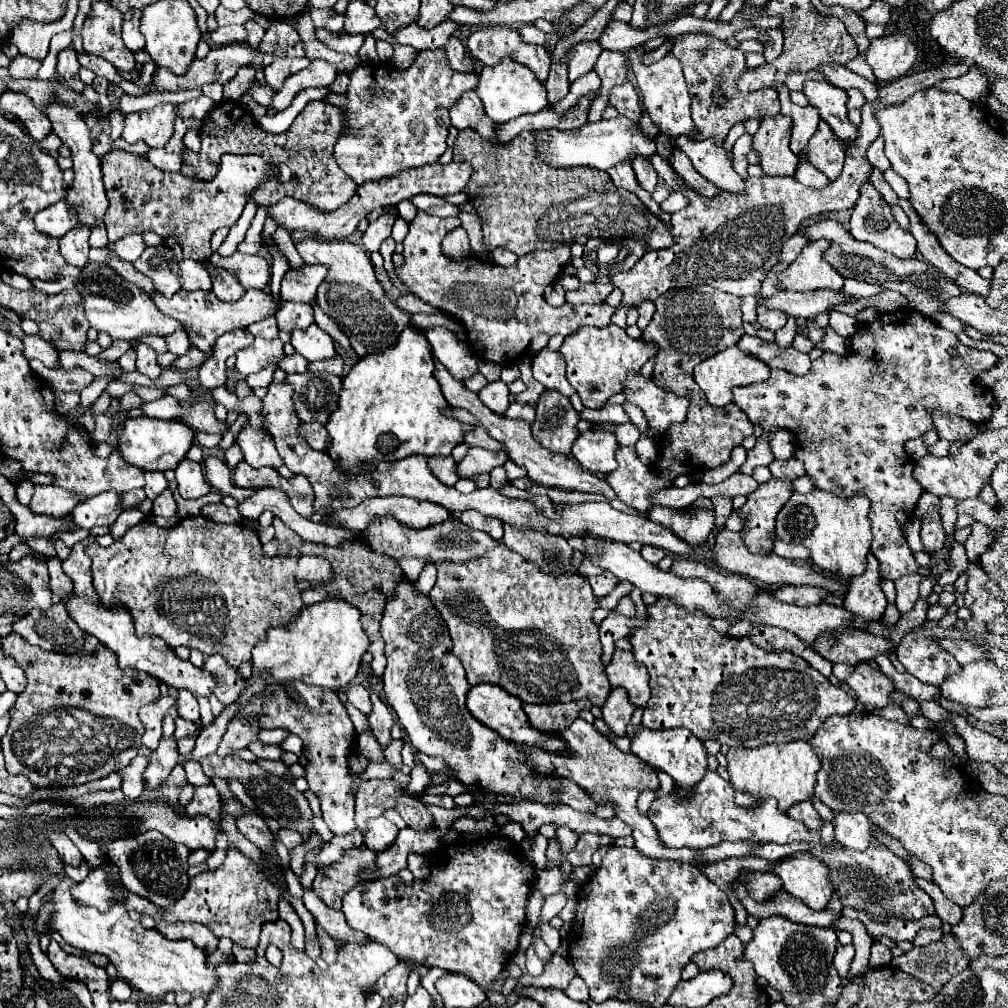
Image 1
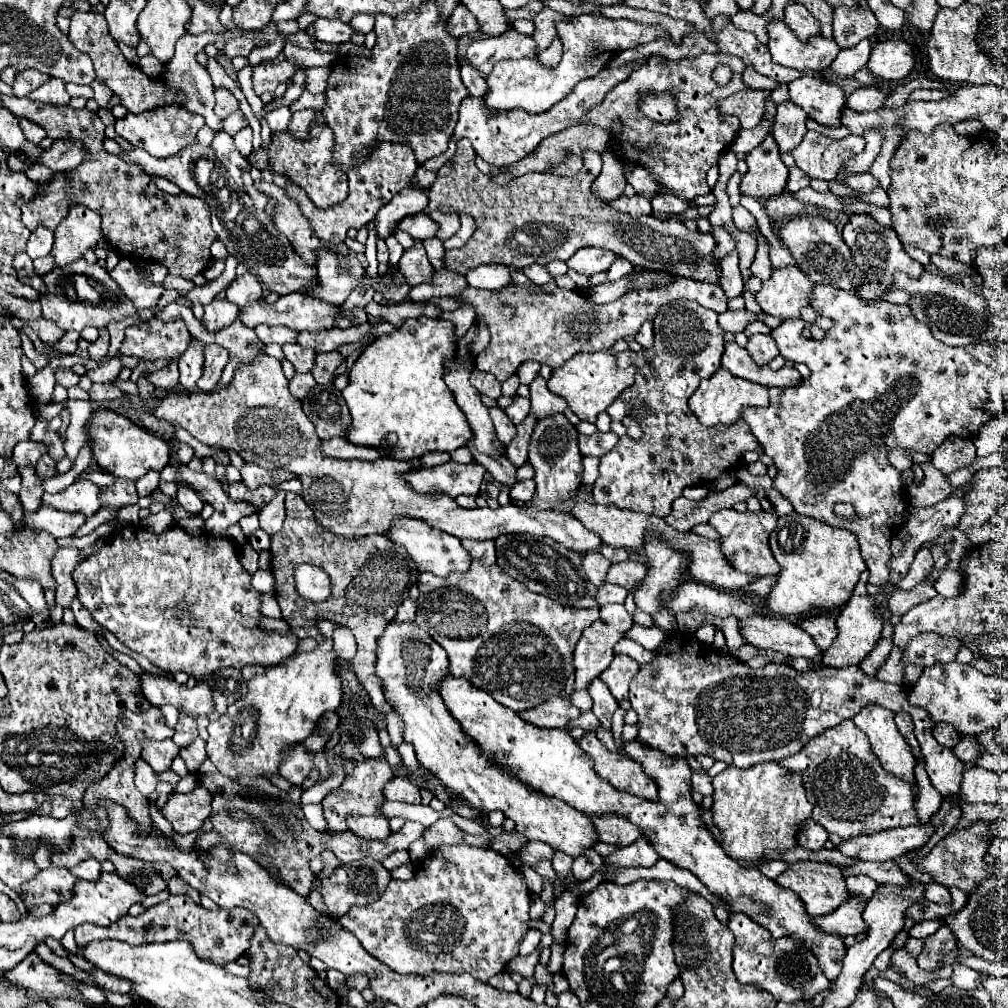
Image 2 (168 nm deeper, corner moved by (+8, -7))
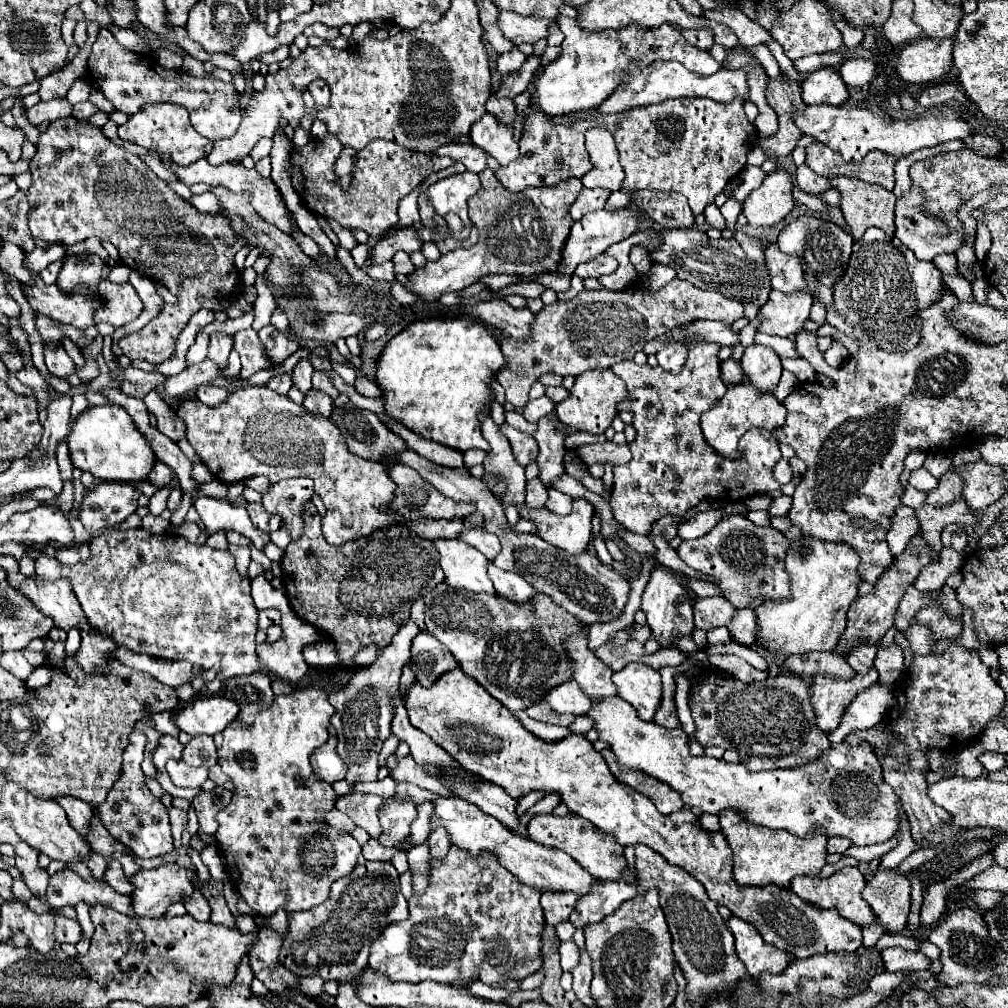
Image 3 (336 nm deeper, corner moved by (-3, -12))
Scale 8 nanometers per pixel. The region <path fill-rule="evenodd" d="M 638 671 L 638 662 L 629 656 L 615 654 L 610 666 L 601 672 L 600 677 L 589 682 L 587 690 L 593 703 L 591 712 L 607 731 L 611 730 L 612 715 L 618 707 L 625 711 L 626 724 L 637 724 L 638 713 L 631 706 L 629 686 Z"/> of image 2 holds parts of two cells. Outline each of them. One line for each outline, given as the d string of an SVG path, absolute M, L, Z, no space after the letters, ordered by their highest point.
M615 654L610 666L600 674L600 680L608 685L613 698L617 700L619 707L624 709L625 723L629 725L638 722L638 713L632 708L629 699L629 686L638 671L638 662L629 656Z
M600 677L591 680L587 686L587 690L589 698L591 698L593 703L591 712L596 715L601 726L607 731L610 731L612 715L619 707L617 700L613 698L608 685L602 682Z

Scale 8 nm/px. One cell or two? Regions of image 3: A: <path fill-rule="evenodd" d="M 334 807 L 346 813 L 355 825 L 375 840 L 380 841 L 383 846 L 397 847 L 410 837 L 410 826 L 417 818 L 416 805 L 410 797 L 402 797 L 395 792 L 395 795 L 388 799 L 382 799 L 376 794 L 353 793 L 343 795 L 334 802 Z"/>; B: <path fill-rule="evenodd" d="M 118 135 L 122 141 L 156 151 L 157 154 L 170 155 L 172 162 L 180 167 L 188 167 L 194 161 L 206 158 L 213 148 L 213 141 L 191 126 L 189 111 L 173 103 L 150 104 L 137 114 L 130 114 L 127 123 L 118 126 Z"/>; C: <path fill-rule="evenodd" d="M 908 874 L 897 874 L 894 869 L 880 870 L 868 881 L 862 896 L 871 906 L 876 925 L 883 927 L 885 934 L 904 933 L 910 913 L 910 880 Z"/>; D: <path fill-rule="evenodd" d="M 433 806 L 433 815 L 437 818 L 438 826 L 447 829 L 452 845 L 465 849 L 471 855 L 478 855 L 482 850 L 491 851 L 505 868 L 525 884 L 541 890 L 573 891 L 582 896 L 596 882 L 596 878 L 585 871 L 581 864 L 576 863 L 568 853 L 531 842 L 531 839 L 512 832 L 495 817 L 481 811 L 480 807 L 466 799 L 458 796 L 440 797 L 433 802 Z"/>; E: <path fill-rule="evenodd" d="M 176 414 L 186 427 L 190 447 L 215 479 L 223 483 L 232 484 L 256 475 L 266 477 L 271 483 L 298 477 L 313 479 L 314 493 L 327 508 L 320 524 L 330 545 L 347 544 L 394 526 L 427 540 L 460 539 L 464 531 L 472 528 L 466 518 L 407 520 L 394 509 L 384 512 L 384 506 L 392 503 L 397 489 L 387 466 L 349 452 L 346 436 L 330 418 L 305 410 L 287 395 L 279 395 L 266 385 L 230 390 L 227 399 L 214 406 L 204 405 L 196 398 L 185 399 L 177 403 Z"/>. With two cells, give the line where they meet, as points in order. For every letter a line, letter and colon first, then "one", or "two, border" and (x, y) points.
A: two, border (382, 799), (377, 808), (378, 821), (381, 827), (378, 839)
B: one
C: one
D: one
E: one

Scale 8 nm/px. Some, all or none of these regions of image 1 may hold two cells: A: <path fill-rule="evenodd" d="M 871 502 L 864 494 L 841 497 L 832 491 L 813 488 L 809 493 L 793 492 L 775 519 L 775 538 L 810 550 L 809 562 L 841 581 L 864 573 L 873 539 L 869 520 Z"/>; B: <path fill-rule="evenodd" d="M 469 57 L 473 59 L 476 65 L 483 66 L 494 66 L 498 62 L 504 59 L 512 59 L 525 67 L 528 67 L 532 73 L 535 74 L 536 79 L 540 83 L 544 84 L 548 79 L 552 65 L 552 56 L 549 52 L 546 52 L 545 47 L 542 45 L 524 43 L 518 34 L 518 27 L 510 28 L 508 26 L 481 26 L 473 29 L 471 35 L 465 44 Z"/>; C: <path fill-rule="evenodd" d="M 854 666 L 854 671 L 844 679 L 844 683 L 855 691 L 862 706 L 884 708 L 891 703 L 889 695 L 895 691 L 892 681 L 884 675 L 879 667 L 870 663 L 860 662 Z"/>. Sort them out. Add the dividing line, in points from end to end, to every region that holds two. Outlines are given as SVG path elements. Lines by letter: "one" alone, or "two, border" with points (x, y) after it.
A: one
B: one
C: one

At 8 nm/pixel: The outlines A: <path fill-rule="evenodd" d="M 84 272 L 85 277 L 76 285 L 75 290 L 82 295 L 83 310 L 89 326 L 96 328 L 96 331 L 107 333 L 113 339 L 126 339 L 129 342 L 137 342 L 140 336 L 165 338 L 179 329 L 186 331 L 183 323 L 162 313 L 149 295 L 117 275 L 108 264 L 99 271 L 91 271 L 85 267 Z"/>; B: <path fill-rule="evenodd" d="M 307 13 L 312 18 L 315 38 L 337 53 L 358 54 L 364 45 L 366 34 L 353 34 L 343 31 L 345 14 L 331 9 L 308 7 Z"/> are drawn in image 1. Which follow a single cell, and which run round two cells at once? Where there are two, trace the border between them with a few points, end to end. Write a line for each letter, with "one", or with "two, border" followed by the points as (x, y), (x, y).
A: one
B: two, border (314, 29), (322, 27), (324, 29), (342, 31)

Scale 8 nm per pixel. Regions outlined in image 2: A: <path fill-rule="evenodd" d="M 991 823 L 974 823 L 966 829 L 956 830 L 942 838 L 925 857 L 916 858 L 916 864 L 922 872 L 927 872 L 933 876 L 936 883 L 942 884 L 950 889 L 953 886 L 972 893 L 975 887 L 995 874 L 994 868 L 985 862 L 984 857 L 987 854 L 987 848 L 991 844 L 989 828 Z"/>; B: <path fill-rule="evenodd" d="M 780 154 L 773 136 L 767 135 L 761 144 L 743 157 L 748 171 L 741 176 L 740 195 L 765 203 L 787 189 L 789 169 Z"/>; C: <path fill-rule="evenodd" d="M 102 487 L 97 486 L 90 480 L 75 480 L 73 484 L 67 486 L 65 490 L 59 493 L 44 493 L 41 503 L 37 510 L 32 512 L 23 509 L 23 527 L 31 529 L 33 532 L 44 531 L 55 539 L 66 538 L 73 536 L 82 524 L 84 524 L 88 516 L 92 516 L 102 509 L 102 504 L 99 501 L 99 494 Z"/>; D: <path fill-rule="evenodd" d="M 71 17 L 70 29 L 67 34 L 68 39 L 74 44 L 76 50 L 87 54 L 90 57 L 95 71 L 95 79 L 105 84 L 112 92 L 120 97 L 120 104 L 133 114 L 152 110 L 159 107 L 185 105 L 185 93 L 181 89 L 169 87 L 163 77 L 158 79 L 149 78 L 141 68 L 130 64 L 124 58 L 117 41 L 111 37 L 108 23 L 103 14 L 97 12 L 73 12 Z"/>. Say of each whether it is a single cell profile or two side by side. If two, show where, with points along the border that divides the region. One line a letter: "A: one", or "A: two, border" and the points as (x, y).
A: one
B: one
C: two, border (41, 503), (52, 505), (62, 511), (77, 511), (86, 517)
D: one

